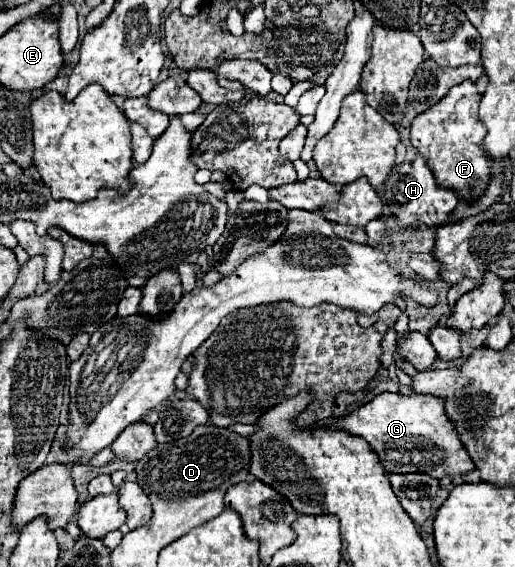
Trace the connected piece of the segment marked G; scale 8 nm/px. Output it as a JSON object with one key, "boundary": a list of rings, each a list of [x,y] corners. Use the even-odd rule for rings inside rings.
{"boundary":[[[383,392],[369,404],[349,412],[339,420],[345,432],[361,432],[361,438],[371,444],[387,472],[421,472],[439,480],[447,474],[467,474],[475,468],[469,452],[459,440],[453,422],[445,414],[443,400],[439,400],[437,396],[403,396]]]}

